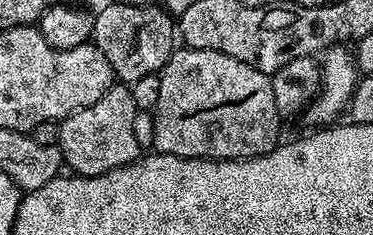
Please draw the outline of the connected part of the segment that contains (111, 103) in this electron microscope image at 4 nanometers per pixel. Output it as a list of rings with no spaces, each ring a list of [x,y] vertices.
[[[113,84],[102,96],[86,108],[74,112],[59,123],[60,153],[63,161],[73,166],[77,175],[93,178],[119,166],[135,162],[141,157],[140,142],[136,139],[138,107],[131,89],[124,84]]]

